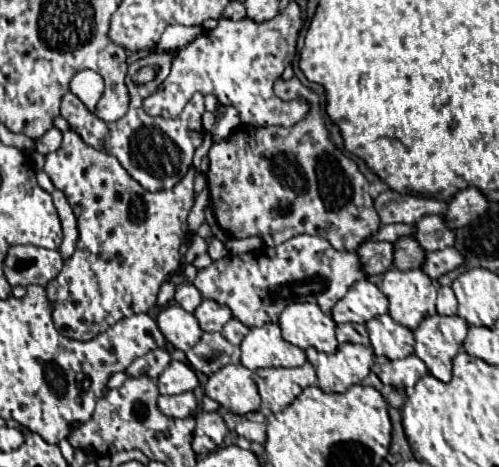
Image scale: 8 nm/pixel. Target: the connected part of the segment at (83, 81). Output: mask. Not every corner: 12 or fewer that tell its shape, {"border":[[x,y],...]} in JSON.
{"border":[[84,69],[70,81],[70,91],[94,111],[104,81]]}

